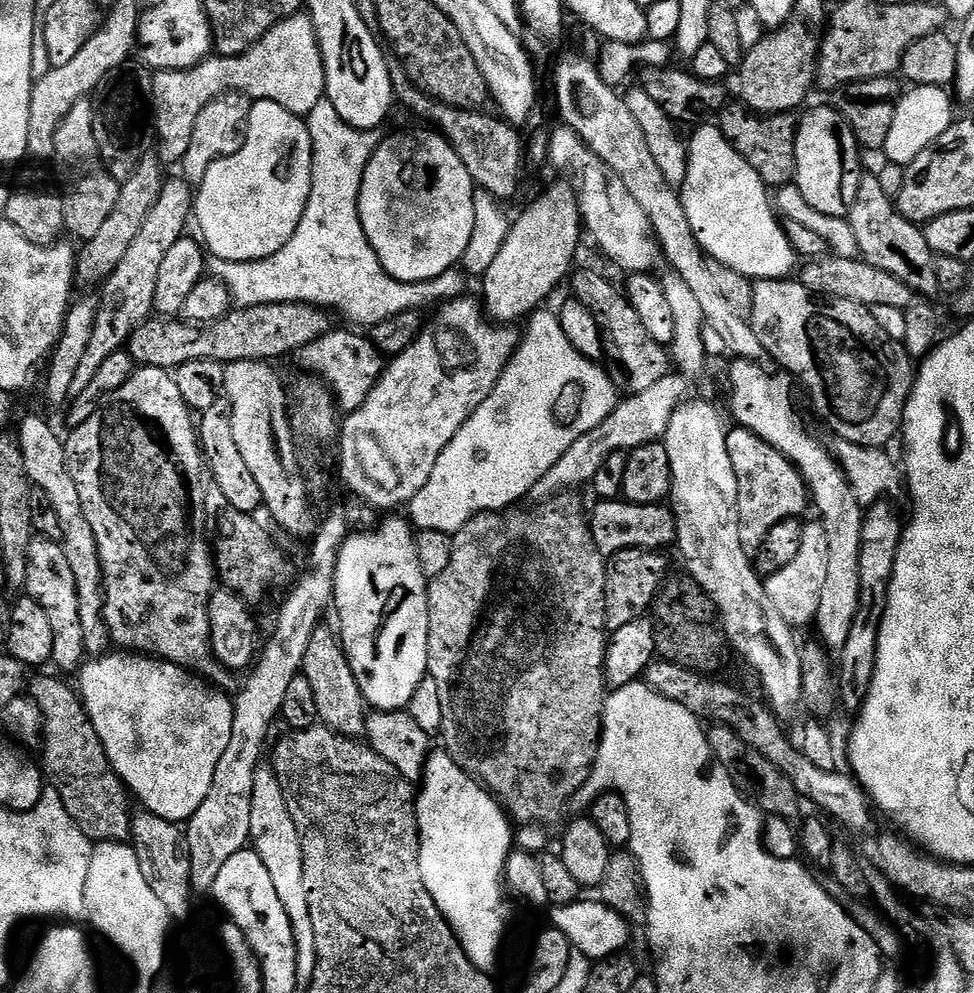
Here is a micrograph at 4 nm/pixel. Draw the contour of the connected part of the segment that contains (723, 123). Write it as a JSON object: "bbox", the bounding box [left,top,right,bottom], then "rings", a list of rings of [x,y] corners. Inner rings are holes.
{"bbox":[718,102,797,190],"rings":[[[743,102],[729,103],[720,113],[718,126],[724,137],[754,166],[754,174],[762,178],[762,182],[772,190],[793,183],[796,178],[796,125],[797,117],[792,114],[778,116],[761,116],[752,111]]]}

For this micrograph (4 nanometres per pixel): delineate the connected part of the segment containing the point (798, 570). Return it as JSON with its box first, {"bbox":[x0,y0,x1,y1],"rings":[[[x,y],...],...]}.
{"bbox":[764,522,830,630],"rings":[[[810,522],[804,524],[802,530],[802,547],[798,555],[792,559],[782,570],[764,580],[766,592],[774,602],[775,609],[782,614],[786,622],[796,630],[801,630],[815,621],[818,614],[818,605],[822,602],[822,585],[826,583],[826,566],[830,550],[830,542],[826,539],[826,530],[823,523]]]}

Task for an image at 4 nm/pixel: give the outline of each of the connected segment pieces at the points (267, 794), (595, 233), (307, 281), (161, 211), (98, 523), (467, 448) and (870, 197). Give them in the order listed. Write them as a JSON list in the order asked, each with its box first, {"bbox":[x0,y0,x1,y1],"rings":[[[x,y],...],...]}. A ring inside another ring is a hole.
[{"bbox":[250,766,316,969],"rings":[[[262,766],[254,774],[254,794],[250,802],[250,848],[262,858],[270,879],[274,881],[274,891],[286,906],[286,918],[290,918],[292,933],[296,939],[297,969],[315,969],[316,935],[314,922],[310,922],[310,902],[306,894],[306,870],[302,854],[302,838],[298,834],[298,826],[294,826],[294,818],[290,814],[290,806],[286,806],[286,794],[282,794],[282,786],[276,777],[277,769]]]},{"bbox":[548,126,662,273],"rings":[[[567,126],[559,127],[551,129],[548,138],[548,160],[558,171],[565,172],[569,176],[565,177],[576,189],[576,200],[580,203],[580,219],[587,235],[589,232],[596,239],[601,250],[618,267],[625,268],[625,273],[651,273],[652,267],[659,261],[661,262],[662,251],[660,241],[657,240],[656,233],[653,232],[650,222],[646,218],[646,210],[642,210],[642,206],[638,206],[638,202],[634,202],[630,190],[626,190],[626,182],[622,182],[622,178],[618,178],[618,174],[614,170],[610,170],[610,166],[606,166],[606,162],[602,162],[602,158],[598,158],[598,154],[594,154],[594,150],[590,150],[586,146],[584,139],[574,129]]]},{"bbox":[206,98,398,326],"rings":[[[327,98],[318,102],[314,110],[310,110],[306,123],[312,143],[310,198],[306,202],[302,222],[298,222],[298,230],[294,230],[290,242],[286,242],[282,250],[261,260],[234,262],[209,259],[206,264],[207,271],[226,285],[233,301],[242,308],[263,304],[313,304],[315,308],[331,310],[333,313],[341,312],[352,326],[381,324],[394,318],[398,310],[396,304],[398,281],[382,266],[378,254],[374,254],[374,246],[370,246],[366,230],[362,230],[362,218],[358,210],[364,171],[374,150],[380,145],[381,133],[376,130],[364,132],[361,128],[350,126],[341,118],[338,110],[334,110],[334,106]]]},{"bbox":[70,178,194,397],"rings":[[[183,178],[165,179],[162,194],[158,194],[158,202],[154,202],[154,210],[150,210],[150,218],[142,225],[142,231],[130,250],[118,262],[118,270],[105,280],[102,291],[98,294],[100,305],[94,322],[94,330],[90,334],[90,342],[86,346],[86,354],[78,370],[74,373],[74,382],[70,386],[70,397],[82,394],[86,386],[94,379],[94,373],[110,358],[110,354],[121,351],[127,345],[128,339],[149,320],[154,312],[154,289],[158,287],[158,274],[162,271],[162,262],[166,259],[170,246],[185,235],[184,228],[194,216],[194,188]]]},{"bbox":[64,367,237,690],"rings":[[[137,367],[136,373],[126,382],[126,386],[122,386],[122,390],[114,390],[114,394],[105,399],[88,421],[82,422],[82,426],[71,429],[67,434],[69,436],[64,440],[64,449],[70,478],[74,478],[74,486],[78,486],[78,498],[82,498],[82,510],[86,510],[86,522],[90,522],[90,530],[94,530],[94,538],[98,542],[98,554],[102,558],[104,621],[108,627],[111,643],[136,654],[155,656],[177,664],[179,668],[187,668],[189,672],[195,672],[197,676],[221,690],[235,689],[237,677],[224,668],[212,652],[210,598],[218,587],[218,577],[214,548],[210,543],[209,533],[208,536],[204,533],[204,519],[208,516],[209,488],[206,483],[206,461],[204,453],[200,450],[197,421],[194,419],[192,409],[188,407],[178,390],[175,375],[167,368]]]},{"bbox":[410,314,618,534],"rings":[[[552,314],[548,324],[530,325],[492,393],[478,410],[474,410],[462,430],[454,434],[450,446],[442,450],[438,466],[434,466],[434,474],[430,474],[430,482],[426,482],[424,489],[410,502],[411,523],[420,530],[455,534],[480,513],[511,509],[515,500],[527,497],[532,487],[556,465],[566,450],[570,450],[570,446],[574,446],[574,442],[578,442],[578,438],[582,438],[582,434],[590,434],[590,430],[597,428],[616,409],[618,389],[611,375],[605,369],[603,372],[600,366],[570,346],[570,338],[566,338],[566,330],[562,330],[559,315]]]},{"bbox":[846,175,941,298],"rings":[[[861,175],[858,198],[854,202],[852,209],[849,210],[846,219],[849,226],[854,230],[854,238],[858,238],[860,256],[865,262],[870,266],[878,266],[878,270],[886,270],[886,274],[894,274],[894,278],[902,278],[902,282],[906,282],[906,286],[910,286],[913,293],[919,294],[921,297],[932,298],[928,296],[939,297],[941,295],[940,287],[938,286],[938,274],[936,273],[936,265],[934,263],[934,253],[926,242],[921,225],[911,224],[896,209],[895,199],[887,196],[882,191],[882,182],[879,175]]]}]

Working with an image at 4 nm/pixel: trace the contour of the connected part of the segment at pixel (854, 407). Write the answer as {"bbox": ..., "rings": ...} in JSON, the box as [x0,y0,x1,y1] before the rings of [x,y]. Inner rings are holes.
{"bbox":[750,278,914,448],"rings":[[[796,278],[757,280],[753,283],[752,289],[754,290],[754,302],[752,303],[750,323],[754,334],[758,334],[758,342],[762,342],[765,353],[767,353],[769,357],[773,356],[773,358],[785,368],[781,369],[783,369],[789,377],[795,378],[797,381],[800,379],[801,382],[804,383],[805,390],[812,395],[812,404],[816,407],[817,414],[828,423],[829,430],[837,432],[835,435],[839,437],[839,439],[850,442],[851,444],[857,444],[858,446],[866,446],[867,448],[884,448],[888,446],[888,443],[890,443],[895,436],[897,439],[904,422],[904,411],[906,410],[908,399],[912,393],[914,383],[914,360],[909,356],[901,341],[890,338],[886,334],[886,330],[882,330],[882,326],[878,326],[878,318],[874,318],[872,310],[865,304],[846,302],[846,298],[826,296],[821,299],[817,293],[812,292]]]}

